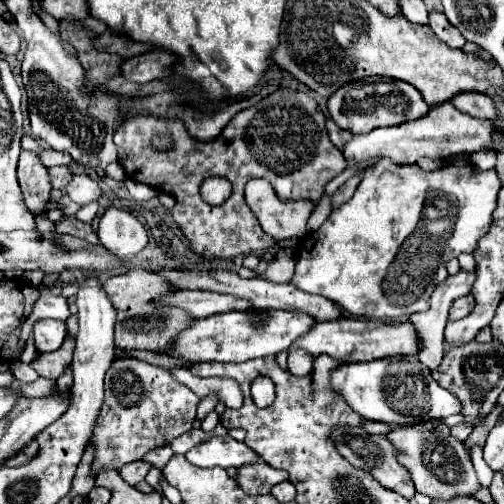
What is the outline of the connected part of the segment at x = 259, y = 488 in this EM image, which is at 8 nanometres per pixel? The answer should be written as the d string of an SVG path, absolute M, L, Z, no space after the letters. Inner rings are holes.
M261 458L253 464L241 466L237 472L237 484L241 484L241 488L247 494L269 494L275 484L279 484L287 478L289 478L289 474L285 470L271 468Z

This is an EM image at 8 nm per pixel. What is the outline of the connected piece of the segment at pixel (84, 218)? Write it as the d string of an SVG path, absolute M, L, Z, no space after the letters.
M91 202L91 204L87 204L87 206L81 206L75 216L77 216L81 222L91 222L91 220L97 216L97 210L99 210L99 204L97 204L97 202Z

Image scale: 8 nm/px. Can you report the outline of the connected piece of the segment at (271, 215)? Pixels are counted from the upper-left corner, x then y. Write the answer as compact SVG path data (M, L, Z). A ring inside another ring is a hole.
M251 180L245 186L245 200L257 216L265 234L275 242L285 238L299 238L307 232L307 220L313 212L309 200L281 202L267 180Z

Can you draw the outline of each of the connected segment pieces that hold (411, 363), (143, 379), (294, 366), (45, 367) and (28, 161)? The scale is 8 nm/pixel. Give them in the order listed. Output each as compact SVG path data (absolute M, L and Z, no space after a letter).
M415 356L341 364L329 372L329 382L333 392L343 396L343 400L367 420L377 420L385 424L413 424L413 420L447 418L461 412L459 398L453 396L449 390L439 388L429 368L421 366Z
M129 358L115 360L105 374L105 402L91 436L97 448L93 472L99 468L121 470L125 464L143 458L145 452L167 446L173 438L191 430L197 404L199 396L179 384L169 370Z
M305 350L289 352L289 372L293 376L307 376L313 368L313 358Z
M65 338L63 346L55 352L37 352L35 360L31 362L31 368L35 368L35 372L41 378L49 378L49 380L57 380L63 370L71 364L71 356L73 356L73 338Z
M21 150L17 176L19 176L19 186L21 186L27 208L33 214L39 214L49 200L51 184L49 184L49 174L45 166L41 164L37 152Z

